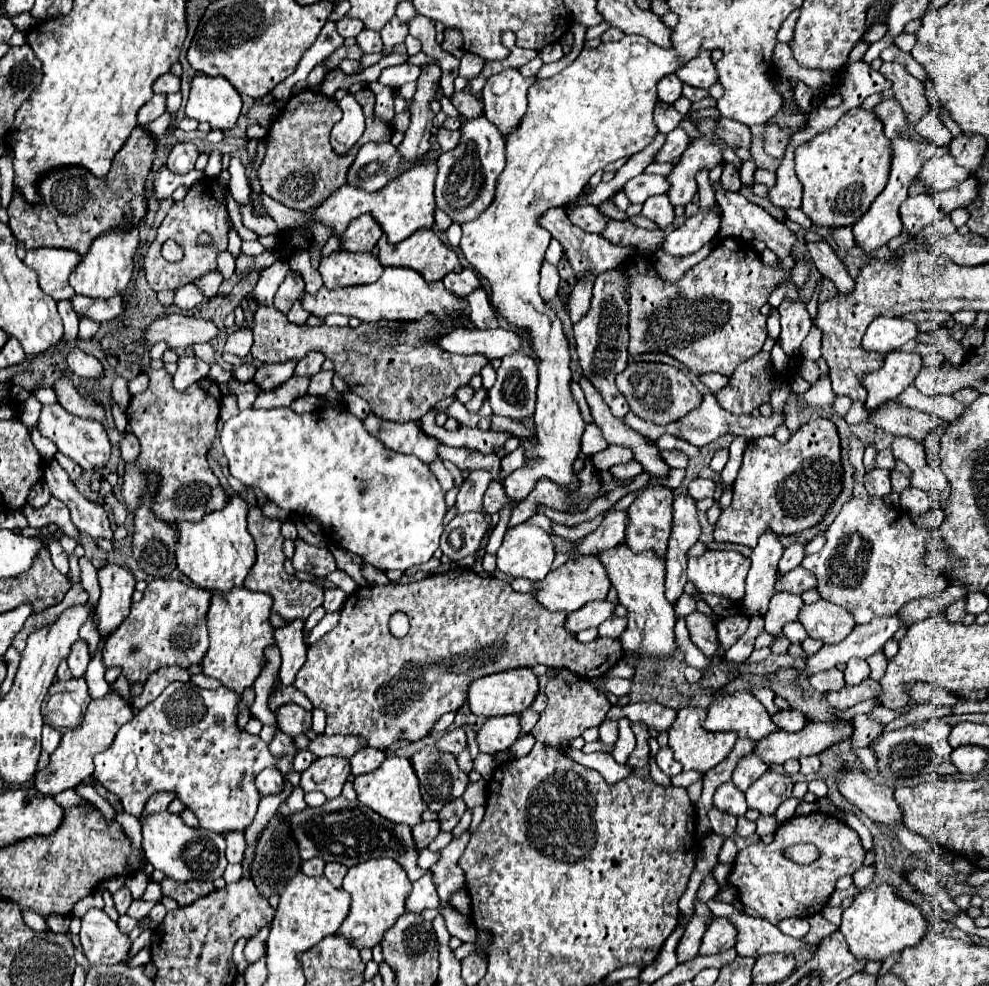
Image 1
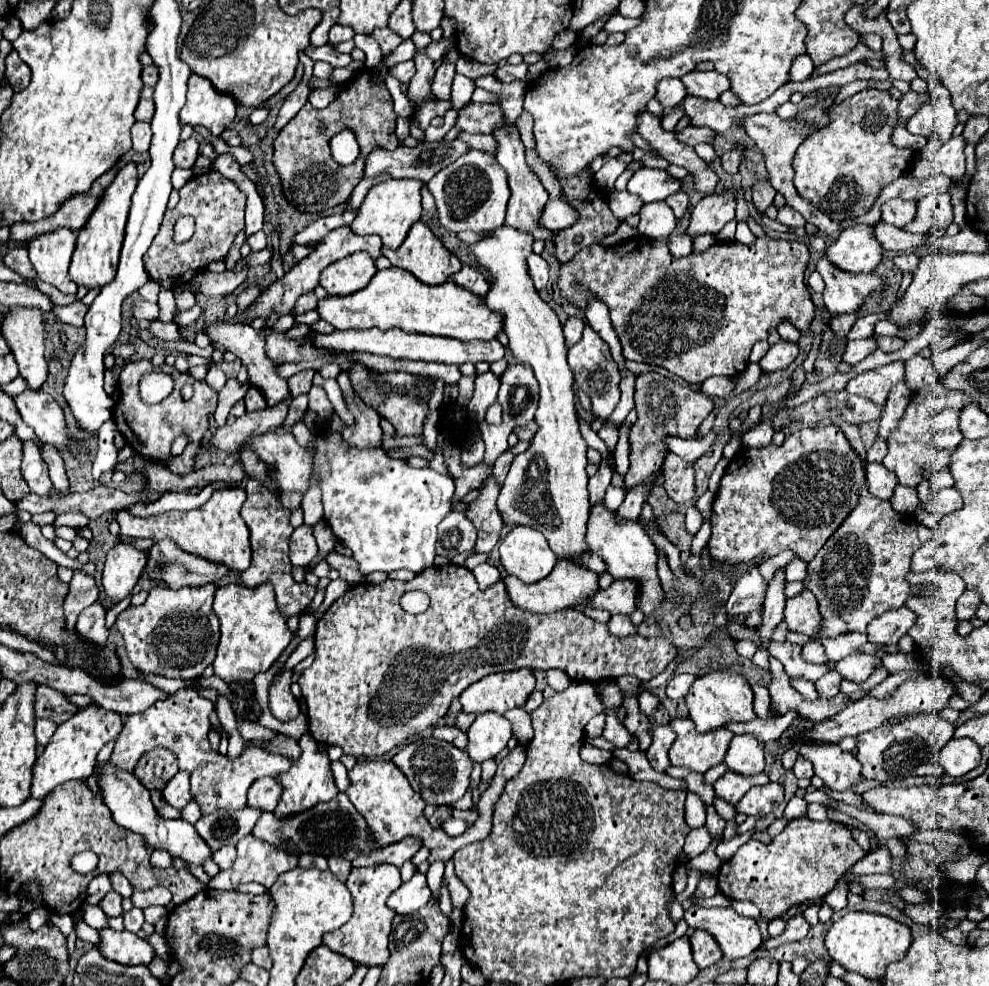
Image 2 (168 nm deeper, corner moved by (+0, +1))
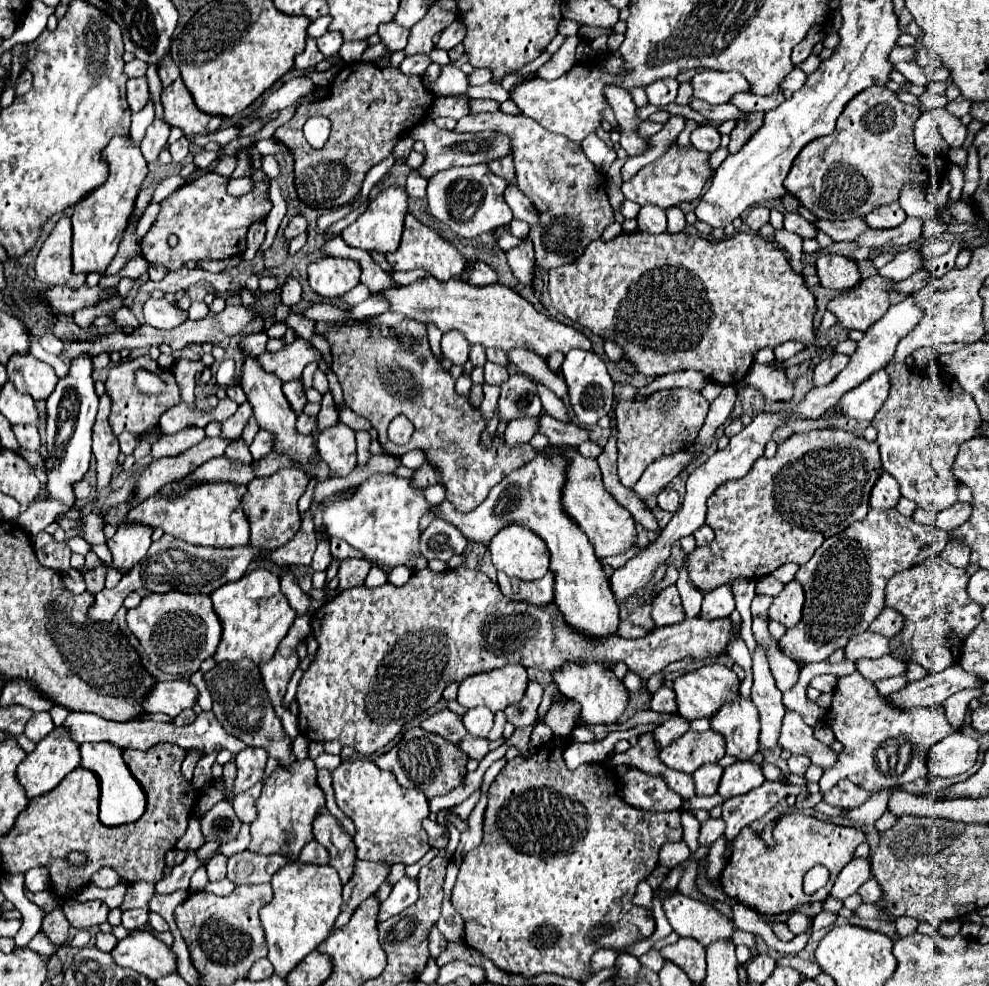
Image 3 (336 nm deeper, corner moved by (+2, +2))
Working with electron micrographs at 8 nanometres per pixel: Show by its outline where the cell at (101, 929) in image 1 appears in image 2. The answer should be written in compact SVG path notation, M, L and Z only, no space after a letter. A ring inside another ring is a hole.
M105 928L101 932L101 946L99 946L101 954L105 954L105 958L119 962L119 964L127 964L127 966L149 966L151 960L155 958L155 948L143 938L139 938L137 934L123 930L111 930Z

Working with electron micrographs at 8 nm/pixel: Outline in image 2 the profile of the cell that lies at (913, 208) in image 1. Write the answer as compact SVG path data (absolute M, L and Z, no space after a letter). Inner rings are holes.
M893 198L893 200L887 200L883 206L881 206L881 220L885 224L891 224L891 226L905 226L907 222L913 220L913 214L917 212L917 206L913 200L903 200L903 198Z

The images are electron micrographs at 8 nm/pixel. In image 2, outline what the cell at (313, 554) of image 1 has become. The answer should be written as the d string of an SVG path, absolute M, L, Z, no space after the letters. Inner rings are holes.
M331 552L331 554L327 554L325 560L343 576L341 580L345 580L347 584L355 586L355 584L359 584L363 580L363 576L359 572L359 564L353 558L347 558L347 556L341 556L337 552Z

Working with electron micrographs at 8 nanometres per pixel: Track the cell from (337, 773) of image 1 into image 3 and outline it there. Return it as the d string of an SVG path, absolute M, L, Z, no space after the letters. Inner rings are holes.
M297 759L295 765L287 769L277 767L271 777L263 783L261 797L257 801L259 817L251 823L251 845L249 851L255 853L279 853L289 859L297 859L303 845L313 839L313 817L317 817L319 809L325 805L325 793L317 783L317 767L311 759Z

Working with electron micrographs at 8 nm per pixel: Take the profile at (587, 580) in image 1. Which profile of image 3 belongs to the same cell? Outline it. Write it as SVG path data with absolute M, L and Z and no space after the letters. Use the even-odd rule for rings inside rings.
M499 571L499 589L501 593L511 601L525 601L531 605L547 605L553 601L553 587L555 587L555 575L547 571L547 575L539 581L521 581L511 579L505 573Z

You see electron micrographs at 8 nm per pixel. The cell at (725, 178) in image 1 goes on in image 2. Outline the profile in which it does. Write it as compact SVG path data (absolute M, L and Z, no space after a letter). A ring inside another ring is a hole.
M739 146L739 148L733 148L733 150L725 152L725 154L721 156L721 162L723 162L725 172L735 174L735 172L739 170L739 164L743 162L743 146Z

